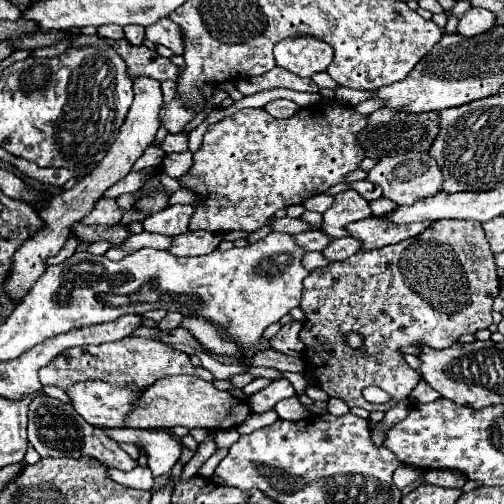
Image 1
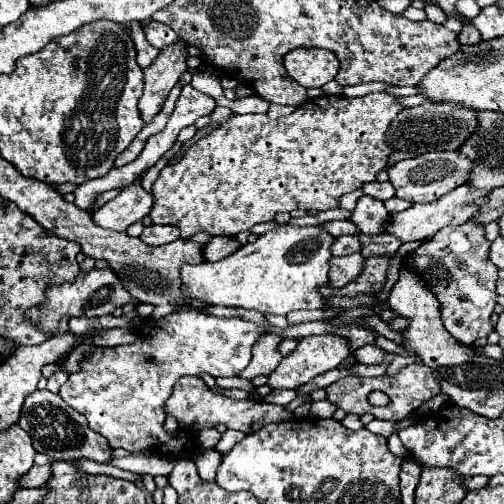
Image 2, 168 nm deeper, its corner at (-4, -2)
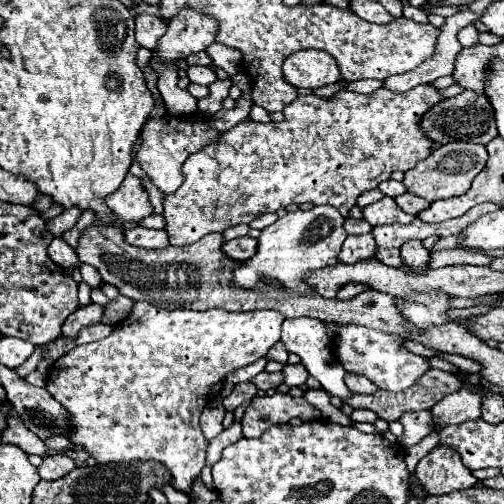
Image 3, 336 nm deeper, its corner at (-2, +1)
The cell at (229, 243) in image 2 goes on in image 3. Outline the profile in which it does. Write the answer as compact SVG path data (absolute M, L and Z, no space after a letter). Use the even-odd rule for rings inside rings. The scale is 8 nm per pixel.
M251 236L235 238L223 244L223 252L235 260L249 260L251 256L255 256L255 248L257 248L257 240Z

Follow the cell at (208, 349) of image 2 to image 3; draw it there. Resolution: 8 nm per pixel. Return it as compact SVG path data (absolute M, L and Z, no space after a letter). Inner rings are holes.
M135 302L131 314L113 326L113 332L97 342L83 344L59 358L47 376L47 392L71 416L71 432L67 440L81 446L99 464L129 462L129 460L157 460L173 474L173 486L179 492L191 492L191 484L199 478L205 466L205 450L209 440L203 436L199 416L211 404L211 388L223 378L247 364L253 364L279 342L281 324L285 316L277 310L163 310L147 302Z

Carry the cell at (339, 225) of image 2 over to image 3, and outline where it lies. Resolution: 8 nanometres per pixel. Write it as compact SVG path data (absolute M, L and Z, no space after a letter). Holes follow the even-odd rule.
M347 218L345 220L345 230L347 234L365 234L371 232L371 224L367 224L367 220L355 220L355 218Z

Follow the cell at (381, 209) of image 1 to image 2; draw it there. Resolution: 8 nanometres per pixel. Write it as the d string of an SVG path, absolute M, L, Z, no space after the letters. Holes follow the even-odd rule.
M391 197L391 199L387 199L383 205L385 205L385 209L387 209L389 213L397 213L397 211L403 211L403 209L409 209L409 207L411 207L409 201L399 199L399 197Z

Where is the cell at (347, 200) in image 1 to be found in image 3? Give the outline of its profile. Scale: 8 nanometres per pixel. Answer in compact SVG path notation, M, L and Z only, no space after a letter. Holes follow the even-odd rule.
M383 198L375 204L369 204L363 208L363 218L371 226L383 226L383 224L409 224L415 220L413 214L403 212L393 198Z

